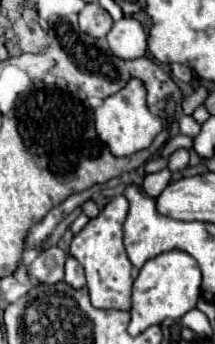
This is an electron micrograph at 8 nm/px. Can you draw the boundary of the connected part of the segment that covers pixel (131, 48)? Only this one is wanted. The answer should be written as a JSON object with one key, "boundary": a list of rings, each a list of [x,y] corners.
{"boundary":[[[123,17],[121,21],[117,21],[109,31],[107,41],[113,49],[113,55],[121,59],[137,59],[143,57],[147,51],[145,29],[133,17]]]}

